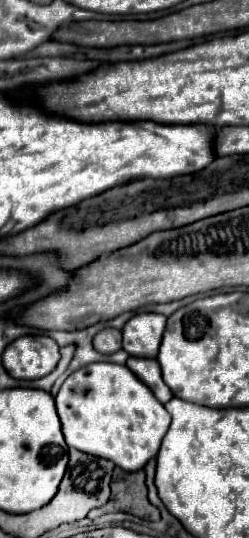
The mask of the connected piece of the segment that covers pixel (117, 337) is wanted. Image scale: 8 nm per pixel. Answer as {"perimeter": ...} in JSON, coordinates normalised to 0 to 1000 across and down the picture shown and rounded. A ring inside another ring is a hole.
{"perimeter":[[[414,612],[382,623],[373,641],[398,656],[446,660],[446,656],[486,649],[486,615],[478,612]]]}

